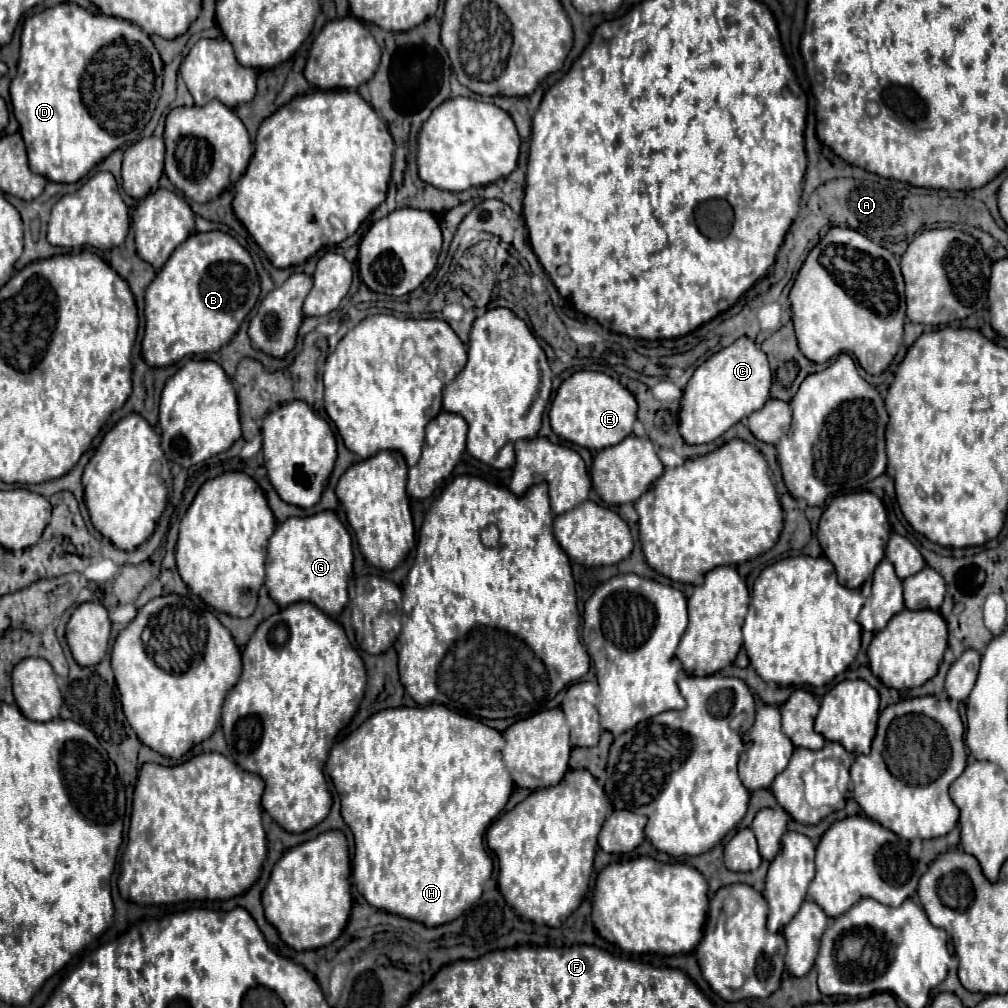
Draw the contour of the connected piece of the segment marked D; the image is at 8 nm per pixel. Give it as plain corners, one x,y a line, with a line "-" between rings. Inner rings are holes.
59,3
55,7
43,9
41,13
35,13
25,19
23,33
21,33
21,59
17,67
17,75
11,81
11,103
13,103
13,115
19,121
19,131
23,135
27,157
29,157
29,169
37,175
43,175
49,181
55,183
75,183
83,175
87,175
99,161
103,161
107,155
111,155
115,149
121,149
123,145
131,145
135,139
139,139
139,133
151,119
159,93
161,93
161,77
163,77
163,65
157,49
153,47
149,35
143,33
137,25
117,19
117,17
105,17
105,15
91,15
83,7
75,3

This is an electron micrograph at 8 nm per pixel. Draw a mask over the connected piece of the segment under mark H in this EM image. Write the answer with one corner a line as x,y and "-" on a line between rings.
429,705
429,707
401,707
401,709
385,709
375,715
371,715
359,729
355,729
347,739
339,741
329,755
327,761
327,773
339,793
341,799
341,815
345,823
349,825
353,837
355,837
355,857
353,857
353,879
359,893
367,899
369,905
383,909
387,913
423,923
427,927
437,927
455,921
463,911
467,911
483,893
483,881
489,879
493,871
493,863
485,851
483,837
489,825
497,819
497,815
503,811
503,807
509,801
509,795
513,791
511,775
503,769
501,761
501,747
505,745
505,739
499,731
483,725
477,719
461,717
459,713
453,713
445,709
445,705

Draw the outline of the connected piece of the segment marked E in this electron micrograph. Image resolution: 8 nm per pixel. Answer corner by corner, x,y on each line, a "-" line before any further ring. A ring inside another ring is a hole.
577,371
561,383
551,403
549,417
553,431
561,439
589,451
601,451
609,445
617,445
617,441
623,441
633,433
637,401
619,381
611,379
609,375
597,371

